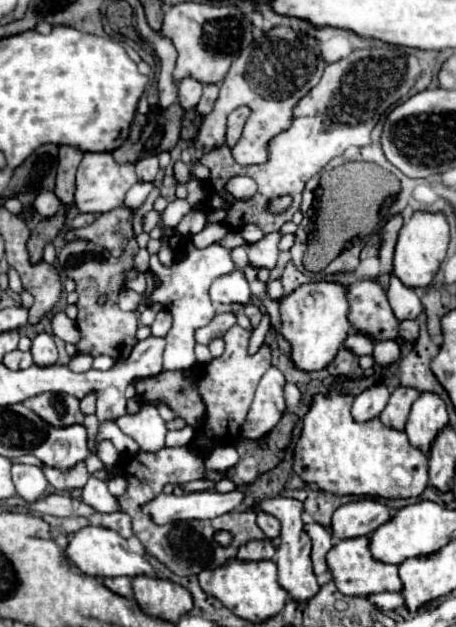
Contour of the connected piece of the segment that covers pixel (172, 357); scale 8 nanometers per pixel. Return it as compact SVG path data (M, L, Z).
M184 241L180 245L180 249L184 249L184 253L180 253L168 267L162 265L158 261L158 257L150 257L150 271L158 277L158 285L152 289L152 293L148 297L142 299L148 305L160 303L174 317L174 325L166 337L166 353L164 353L164 369L172 369L172 371L174 369L192 369L196 365L194 333L196 333L196 329L208 325L210 319L216 315L212 301L208 297L208 287L216 277L230 273L234 269L234 263L230 259L230 249L226 249L218 243L214 243L206 249L198 249L192 245L192 241Z

